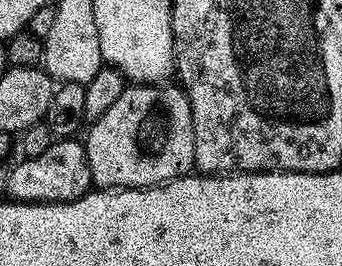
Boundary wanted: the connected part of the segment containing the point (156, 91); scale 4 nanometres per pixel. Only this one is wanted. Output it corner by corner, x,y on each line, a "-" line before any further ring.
132,84
118,96
118,101
96,122
87,127
88,138
84,151
90,164
93,187
102,190
136,190
140,186
160,186
183,178
195,167
194,124
190,112
190,100
179,85
173,84

